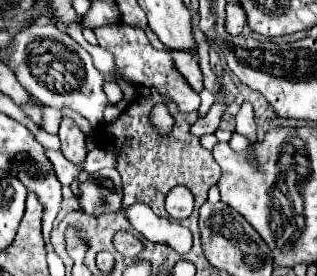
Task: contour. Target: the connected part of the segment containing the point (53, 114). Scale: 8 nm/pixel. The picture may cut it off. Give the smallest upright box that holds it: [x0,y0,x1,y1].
[41,106,62,135]

